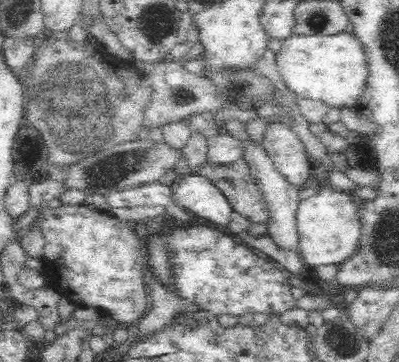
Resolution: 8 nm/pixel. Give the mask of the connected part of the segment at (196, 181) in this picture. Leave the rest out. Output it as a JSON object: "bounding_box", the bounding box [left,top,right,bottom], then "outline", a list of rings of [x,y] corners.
{"bounding_box":[171,172,234,225],"outline":[[[189,172],[178,176],[171,189],[173,199],[189,214],[199,215],[217,225],[229,223],[234,209],[227,196],[206,177]]]}

